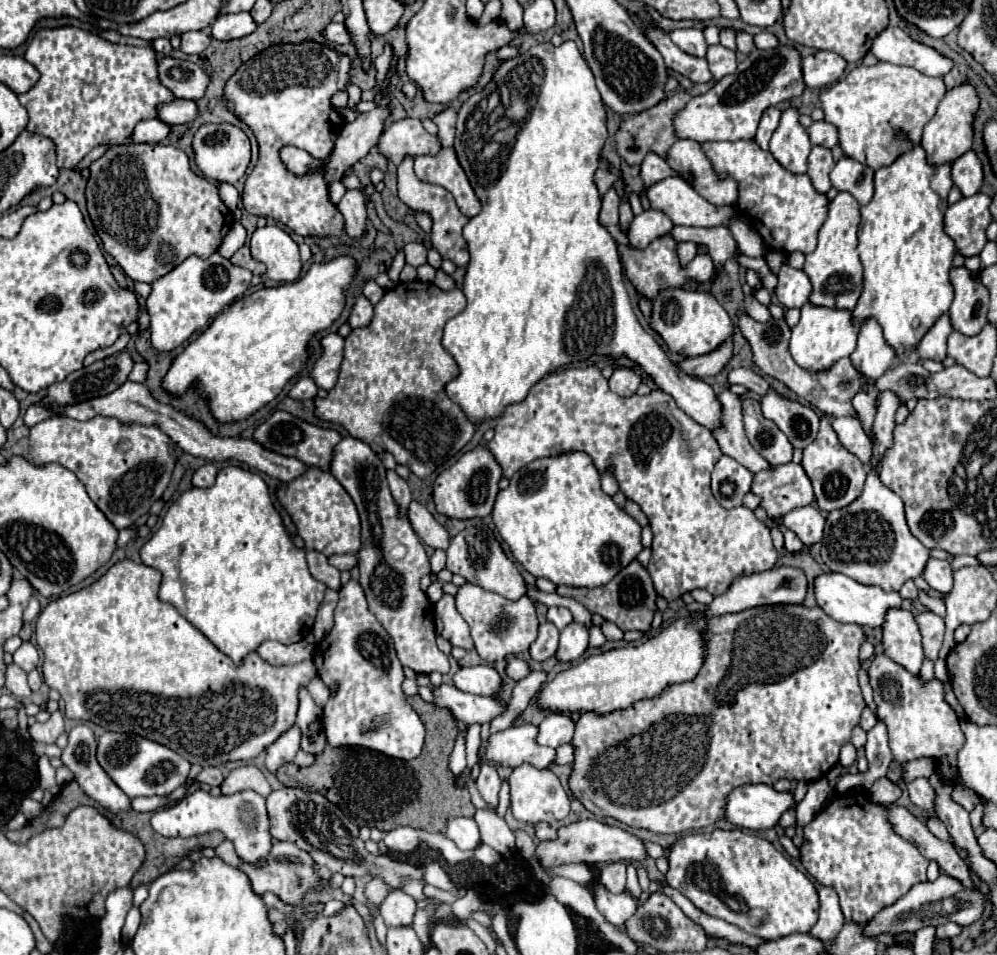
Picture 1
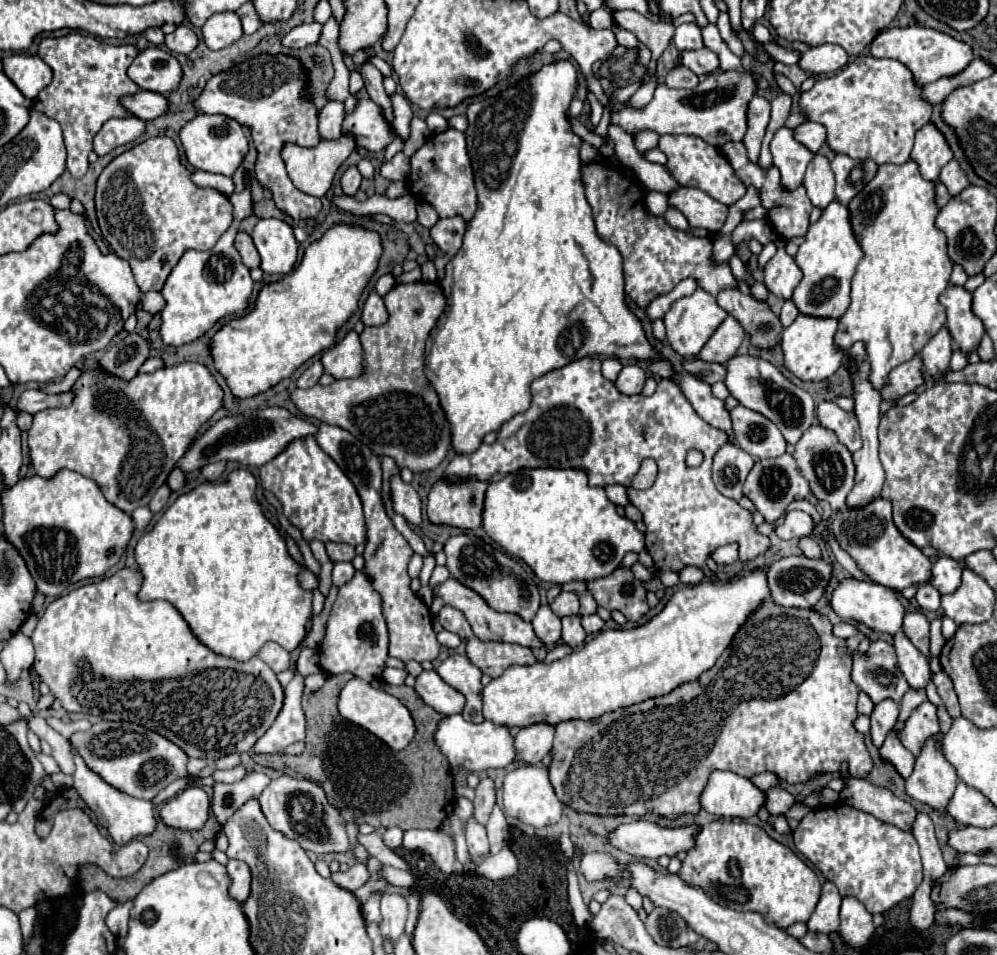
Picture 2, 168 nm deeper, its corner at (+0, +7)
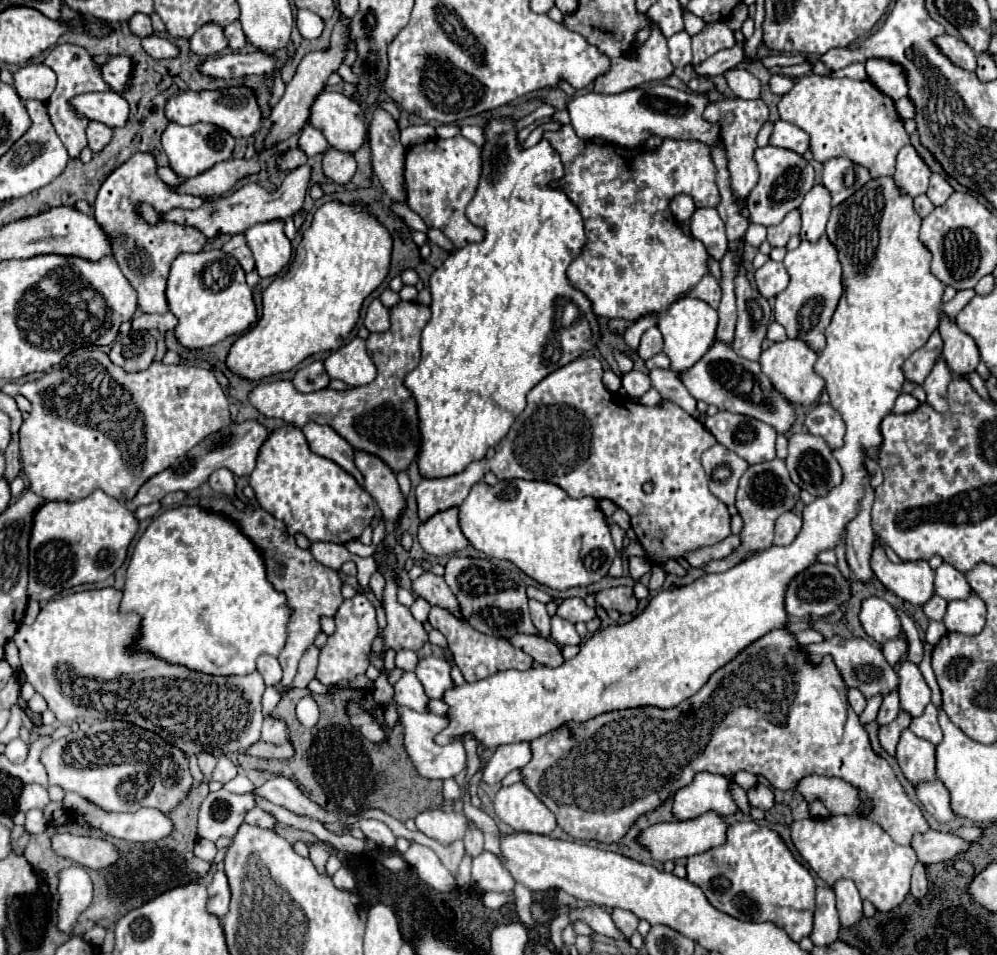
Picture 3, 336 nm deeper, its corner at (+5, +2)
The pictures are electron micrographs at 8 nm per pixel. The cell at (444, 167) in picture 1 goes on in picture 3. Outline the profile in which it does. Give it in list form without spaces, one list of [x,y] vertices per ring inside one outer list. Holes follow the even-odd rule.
[[[461,135],[453,139],[433,137],[421,145],[413,145],[411,149],[407,149],[405,157],[407,205],[427,223],[427,227],[441,229],[455,245],[455,249],[461,249],[473,241],[481,241],[483,231],[465,217],[465,207],[477,189],[479,175],[479,149]]]

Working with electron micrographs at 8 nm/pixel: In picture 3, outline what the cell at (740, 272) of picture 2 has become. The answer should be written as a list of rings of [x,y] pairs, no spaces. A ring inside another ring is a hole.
[[[695,209],[693,217],[689,219],[689,229],[693,237],[703,241],[709,255],[715,261],[721,261],[725,257],[727,249],[727,237],[725,237],[725,225],[717,213],[717,209]]]

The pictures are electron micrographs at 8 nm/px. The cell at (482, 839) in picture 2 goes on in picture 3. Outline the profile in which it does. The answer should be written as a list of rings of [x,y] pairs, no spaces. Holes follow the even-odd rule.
[[[483,851],[477,857],[473,857],[473,885],[479,891],[505,891],[511,893],[515,887],[515,881],[511,877],[511,873],[499,863],[499,859],[489,853]]]

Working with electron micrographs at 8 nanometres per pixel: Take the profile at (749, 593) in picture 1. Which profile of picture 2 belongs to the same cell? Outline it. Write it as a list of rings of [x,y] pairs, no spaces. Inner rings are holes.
[[[784,556],[772,562],[766,570],[770,592],[776,604],[788,608],[814,608],[816,602],[822,598],[826,586],[832,578],[832,566],[824,560],[810,560],[806,556]]]

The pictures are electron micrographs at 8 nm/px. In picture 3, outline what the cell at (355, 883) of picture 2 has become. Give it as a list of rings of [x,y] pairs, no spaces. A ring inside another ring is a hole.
[[[309,845],[309,853],[311,853],[309,859],[313,861],[313,865],[321,875],[327,875],[325,861],[329,859],[329,851],[331,851],[331,845]]]

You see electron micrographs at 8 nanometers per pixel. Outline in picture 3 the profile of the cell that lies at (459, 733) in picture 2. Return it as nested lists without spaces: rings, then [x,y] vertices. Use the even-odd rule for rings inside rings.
[[[399,707],[399,717],[405,725],[405,747],[407,753],[419,771],[419,775],[427,779],[449,779],[455,777],[457,773],[467,769],[467,751],[463,747],[463,741],[451,741],[449,745],[437,745],[433,737],[445,729],[445,717],[443,715],[433,715],[433,713],[417,713],[407,707]]]

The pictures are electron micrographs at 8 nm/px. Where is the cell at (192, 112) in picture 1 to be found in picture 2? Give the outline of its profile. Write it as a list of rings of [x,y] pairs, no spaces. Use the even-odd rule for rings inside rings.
[[[138,90],[132,96],[122,96],[120,104],[140,120],[154,120],[154,116],[162,116],[162,112],[166,112],[166,96],[158,92]]]

